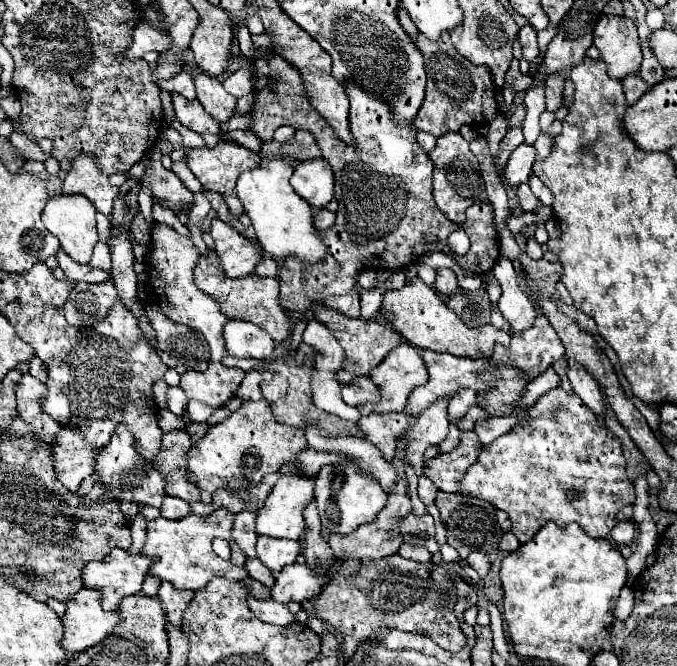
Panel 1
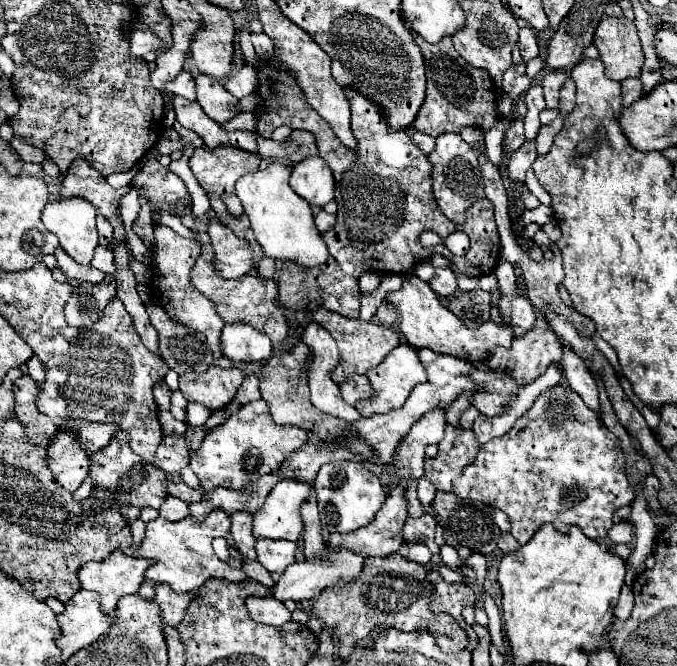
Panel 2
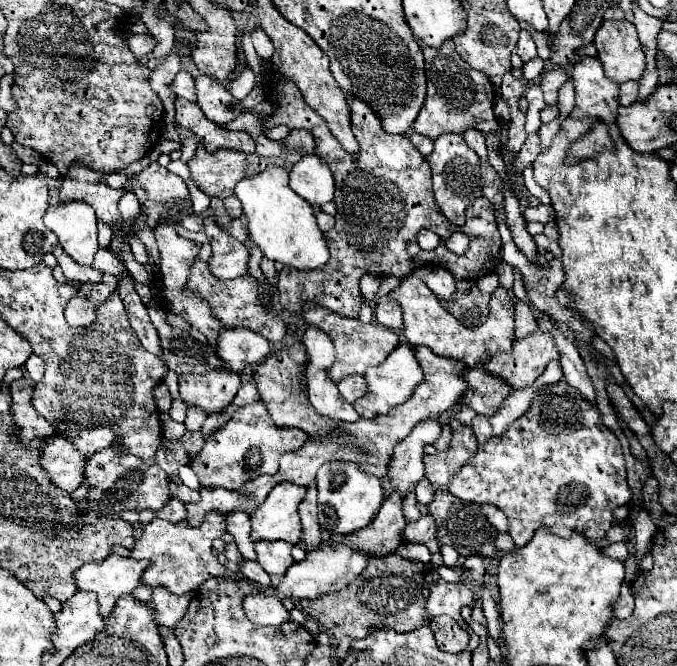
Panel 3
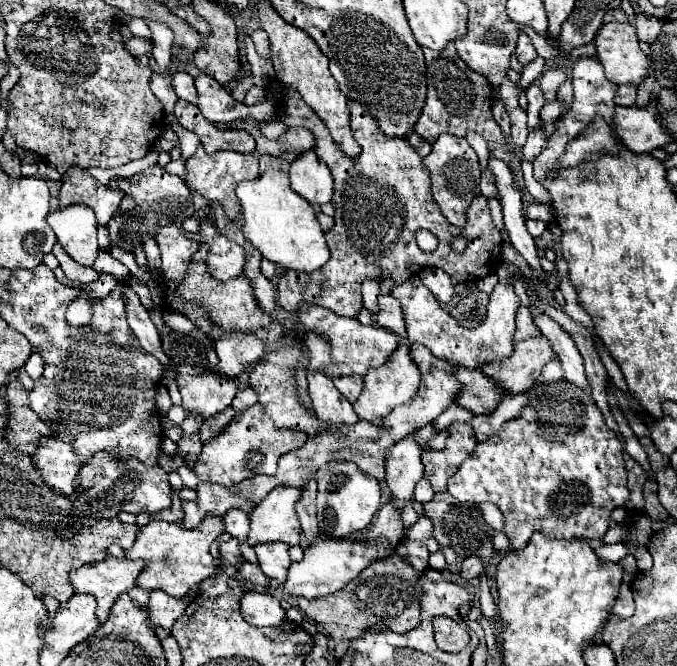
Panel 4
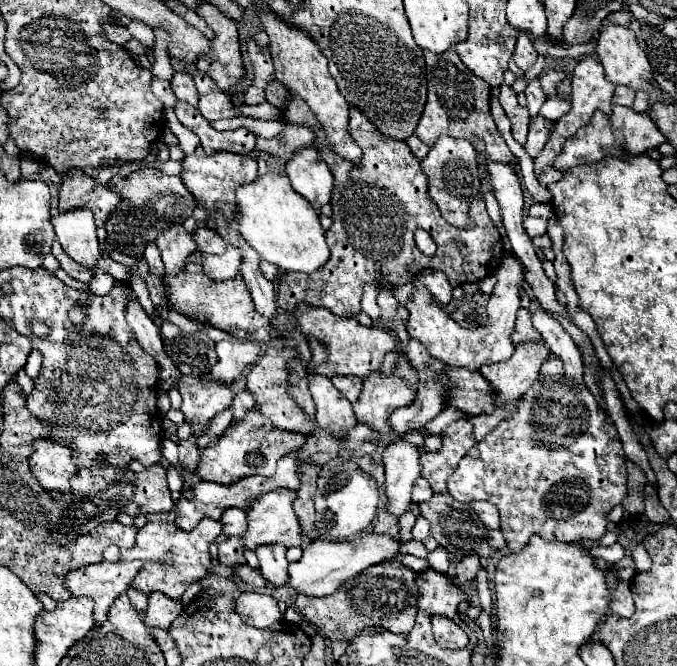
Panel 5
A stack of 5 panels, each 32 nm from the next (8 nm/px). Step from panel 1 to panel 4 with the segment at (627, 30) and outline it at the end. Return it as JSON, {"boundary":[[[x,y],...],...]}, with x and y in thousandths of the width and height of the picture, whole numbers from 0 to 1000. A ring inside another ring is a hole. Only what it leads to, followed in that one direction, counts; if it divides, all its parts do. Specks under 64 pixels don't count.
{"boundary":[[[898,33],[892,36],[880,57],[877,57],[877,66],[880,66],[880,75],[883,75],[883,90],[889,93],[892,105],[895,105],[895,117],[904,120],[907,126],[939,126],[945,129],[951,114],[957,111],[957,87],[954,81],[945,75],[945,66],[942,66],[942,57],[939,57],[939,42],[931,36],[931,33]]]}

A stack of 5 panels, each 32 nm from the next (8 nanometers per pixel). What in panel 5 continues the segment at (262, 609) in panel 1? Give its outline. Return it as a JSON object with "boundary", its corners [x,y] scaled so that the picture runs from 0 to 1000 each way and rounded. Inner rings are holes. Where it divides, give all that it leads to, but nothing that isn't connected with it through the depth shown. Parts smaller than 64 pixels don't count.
{"boundary":[[[357,889],[357,895],[349,901],[349,919],[363,937],[378,943],[399,943],[419,931],[411,904],[402,895],[381,889]]]}

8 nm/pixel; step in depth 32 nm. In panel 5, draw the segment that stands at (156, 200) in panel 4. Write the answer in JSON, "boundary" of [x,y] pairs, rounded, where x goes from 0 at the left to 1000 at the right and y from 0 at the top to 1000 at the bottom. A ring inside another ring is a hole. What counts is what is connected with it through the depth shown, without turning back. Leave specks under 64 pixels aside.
{"boundary":[[[213,252],[207,258],[192,261],[189,267],[177,267],[168,264],[160,273],[160,282],[174,288],[180,294],[177,309],[171,312],[171,318],[165,318],[165,324],[160,327],[157,345],[160,345],[160,357],[157,366],[151,369],[151,378],[162,381],[165,375],[180,375],[192,384],[204,384],[213,378],[216,363],[230,360],[230,354],[254,339],[254,336],[269,336],[275,327],[284,324],[290,303],[287,294],[281,291],[281,285],[272,279],[266,264],[248,264],[233,252]]]}

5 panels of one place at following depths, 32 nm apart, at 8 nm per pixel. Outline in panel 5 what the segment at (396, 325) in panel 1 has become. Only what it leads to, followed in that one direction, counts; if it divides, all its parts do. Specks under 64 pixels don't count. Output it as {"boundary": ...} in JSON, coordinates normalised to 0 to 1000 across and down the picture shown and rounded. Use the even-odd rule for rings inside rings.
{"boundary":[[[744,387],[739,402],[733,405],[733,417],[736,417],[736,423],[730,429],[718,461],[718,486],[709,492],[700,492],[700,495],[679,492],[668,480],[668,474],[659,471],[647,459],[641,444],[632,438],[632,432],[617,417],[612,417],[609,423],[603,423],[597,429],[579,432],[579,441],[603,465],[603,486],[600,489],[603,489],[603,502],[609,511],[623,514],[641,538],[653,541],[662,550],[685,550],[691,556],[706,556],[715,547],[742,544],[759,532],[759,517],[753,508],[756,508],[756,495],[759,495],[762,468],[768,462],[765,429],[774,423],[771,399],[759,387]]]}

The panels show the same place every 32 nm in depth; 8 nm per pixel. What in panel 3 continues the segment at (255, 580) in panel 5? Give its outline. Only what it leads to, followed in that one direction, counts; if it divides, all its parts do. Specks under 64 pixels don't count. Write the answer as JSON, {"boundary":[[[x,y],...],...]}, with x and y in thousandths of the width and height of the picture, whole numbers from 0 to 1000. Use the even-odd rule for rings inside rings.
{"boundary":[[[357,841],[355,856],[357,856],[357,862],[360,862],[363,871],[369,871],[369,874],[375,874],[375,877],[384,877],[384,880],[390,880],[390,883],[402,880],[402,871],[399,871],[396,859],[390,859],[390,853],[387,853],[381,844]]]}

